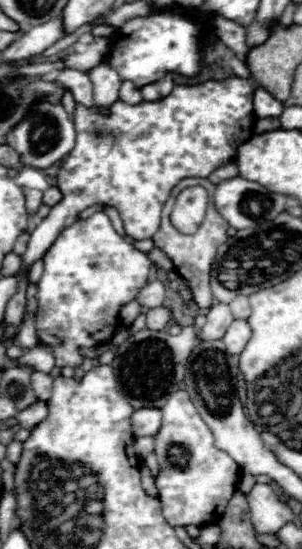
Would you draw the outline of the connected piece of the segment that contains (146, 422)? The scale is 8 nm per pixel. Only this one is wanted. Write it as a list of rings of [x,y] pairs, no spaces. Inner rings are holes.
[[[142,407],[132,413],[132,431],[136,437],[140,435],[156,435],[160,427],[162,411],[156,407]]]

